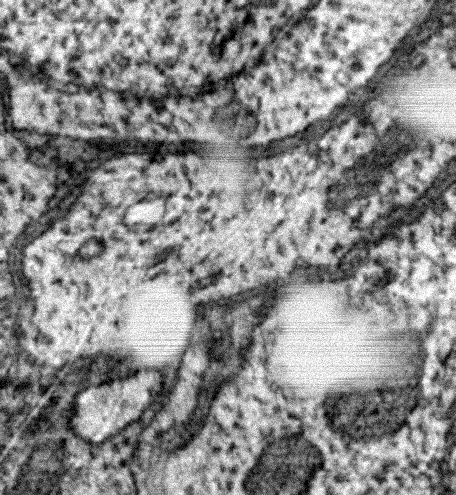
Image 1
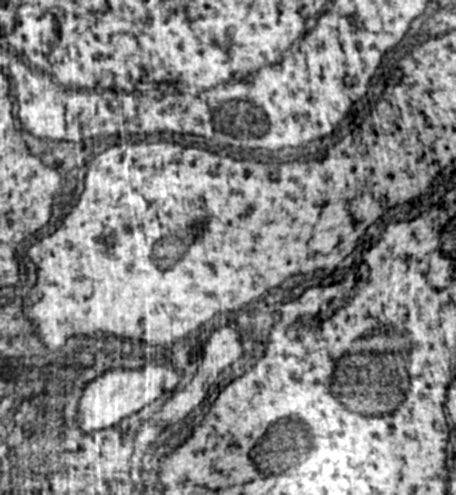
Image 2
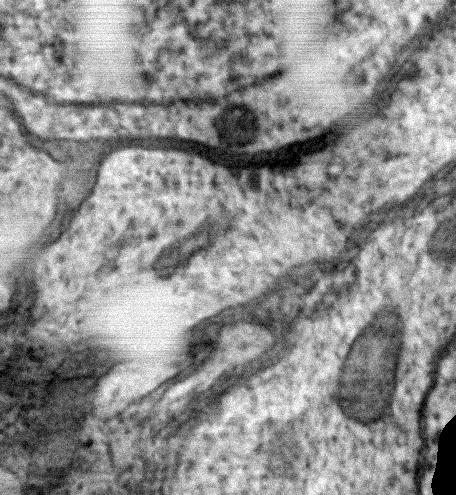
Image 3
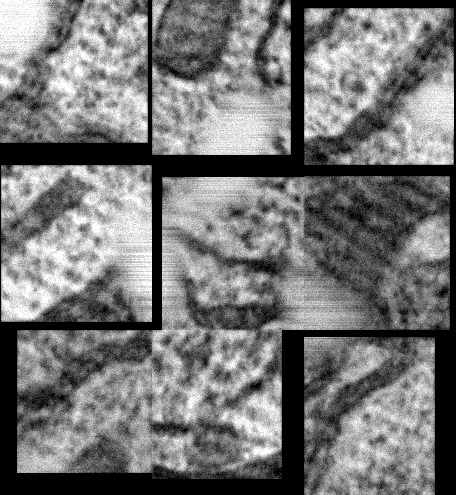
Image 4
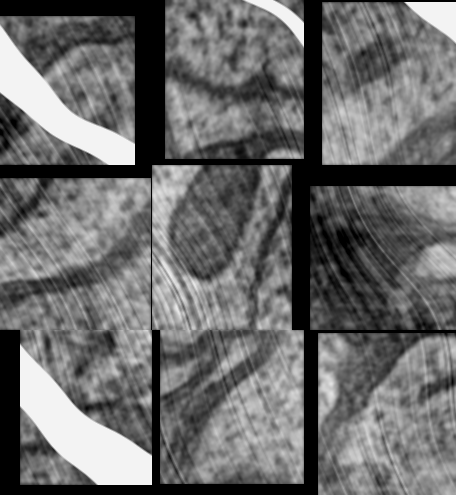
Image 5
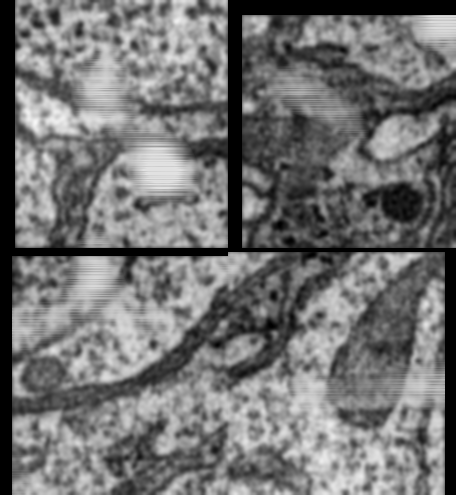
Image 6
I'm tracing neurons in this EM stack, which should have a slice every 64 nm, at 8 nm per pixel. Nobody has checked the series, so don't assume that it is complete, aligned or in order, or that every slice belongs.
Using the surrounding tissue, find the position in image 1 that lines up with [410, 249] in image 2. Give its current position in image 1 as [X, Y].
[423, 245]

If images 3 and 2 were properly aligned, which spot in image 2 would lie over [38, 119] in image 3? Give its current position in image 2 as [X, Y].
[34, 110]

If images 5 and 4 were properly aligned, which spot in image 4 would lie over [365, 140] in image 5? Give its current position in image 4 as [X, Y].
[64, 265]

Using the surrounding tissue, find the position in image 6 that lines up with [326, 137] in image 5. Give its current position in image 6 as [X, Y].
[409, 59]

